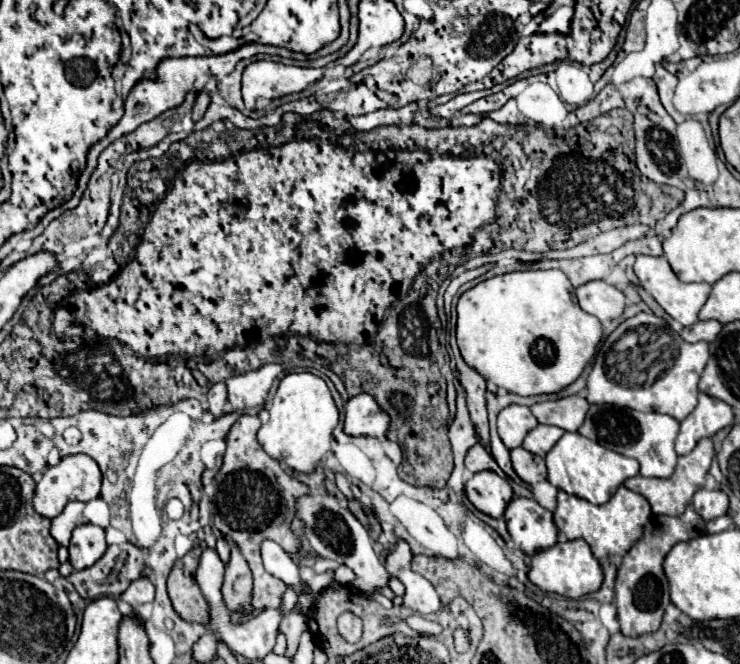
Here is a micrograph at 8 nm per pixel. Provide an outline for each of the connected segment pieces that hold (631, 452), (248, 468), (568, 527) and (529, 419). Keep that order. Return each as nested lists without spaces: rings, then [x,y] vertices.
[[[592,404],[584,424],[580,426],[580,434],[598,442],[600,446],[614,450],[618,454],[636,458],[640,462],[640,474],[650,478],[668,478],[676,468],[676,452],[674,440],[678,436],[678,422],[672,416],[658,412],[638,412],[630,408],[618,408],[610,404]]]
[[[242,414],[228,432],[226,438],[226,454],[224,464],[216,474],[216,496],[214,496],[214,514],[212,524],[218,532],[222,532],[228,540],[232,540],[242,556],[246,558],[252,574],[254,574],[254,608],[264,610],[280,604],[280,596],[284,594],[284,582],[270,576],[260,558],[260,544],[264,540],[278,542],[288,554],[300,554],[302,542],[292,532],[290,522],[294,520],[296,500],[298,496],[308,494],[308,486],[290,478],[282,466],[270,458],[256,440],[256,432],[260,428],[258,416]]]
[[[620,486],[618,492],[602,506],[594,506],[588,500],[582,500],[578,496],[570,496],[560,490],[558,492],[558,506],[554,510],[556,528],[568,540],[584,538],[588,542],[594,558],[598,558],[598,560],[612,556],[612,554],[624,556],[628,552],[628,548],[632,548],[632,544],[636,540],[640,540],[640,536],[644,534],[644,526],[650,518],[652,518],[652,512],[650,512],[648,500],[624,486]]]
[[[512,404],[498,414],[498,434],[508,450],[518,448],[524,436],[538,426],[538,420],[532,416],[530,408]]]

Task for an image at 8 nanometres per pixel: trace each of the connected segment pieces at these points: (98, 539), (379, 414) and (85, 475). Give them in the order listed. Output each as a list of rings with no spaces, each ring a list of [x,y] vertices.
[[[94,524],[76,526],[72,532],[68,552],[70,552],[70,564],[74,566],[74,570],[84,570],[96,564],[100,556],[104,556],[106,552],[104,528]]]
[[[362,392],[346,402],[344,432],[348,436],[384,438],[386,430],[388,430],[388,414],[380,410],[380,406],[370,394]]]
[[[76,454],[76,456],[66,456],[60,460],[60,464],[50,466],[42,480],[36,484],[36,492],[34,492],[34,510],[44,516],[44,518],[56,518],[64,506],[72,500],[80,500],[80,502],[90,502],[92,498],[98,498],[100,494],[100,482],[102,482],[102,472],[98,468],[98,464],[84,454]]]

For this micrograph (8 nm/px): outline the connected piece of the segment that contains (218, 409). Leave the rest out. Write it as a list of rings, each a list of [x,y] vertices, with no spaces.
[[[218,382],[218,384],[214,384],[214,386],[210,388],[210,392],[208,392],[208,410],[210,410],[216,418],[220,418],[224,404],[226,404],[226,384],[224,384],[224,382]]]

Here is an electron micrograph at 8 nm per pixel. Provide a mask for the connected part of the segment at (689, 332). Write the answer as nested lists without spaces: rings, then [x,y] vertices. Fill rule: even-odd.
[[[698,320],[694,326],[688,326],[688,328],[684,328],[682,332],[680,332],[680,336],[686,340],[686,342],[700,342],[700,340],[704,340],[704,342],[712,342],[712,340],[716,340],[716,336],[720,334],[720,330],[722,330],[722,324],[718,322],[718,320],[706,320],[706,322],[702,322],[702,320]]]

